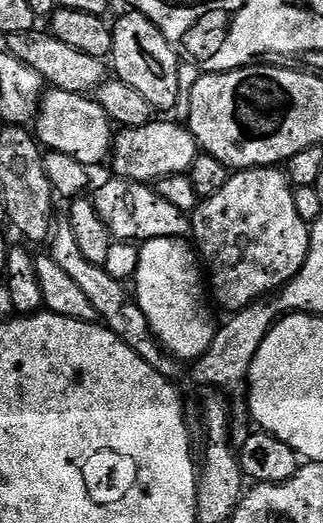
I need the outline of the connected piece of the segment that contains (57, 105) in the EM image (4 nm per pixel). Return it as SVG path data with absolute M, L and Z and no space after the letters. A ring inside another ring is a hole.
M59 88L47 91L32 128L43 149L68 154L68 158L76 158L76 162L87 166L95 166L94 164L100 163L105 156L107 159L112 152L110 118L103 108L86 94L65 92Z

